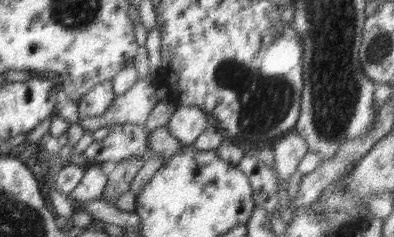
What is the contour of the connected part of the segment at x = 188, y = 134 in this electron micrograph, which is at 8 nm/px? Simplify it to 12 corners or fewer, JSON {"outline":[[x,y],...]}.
{"outline":[[180,106],[164,127],[184,145],[208,125],[208,113]]}

